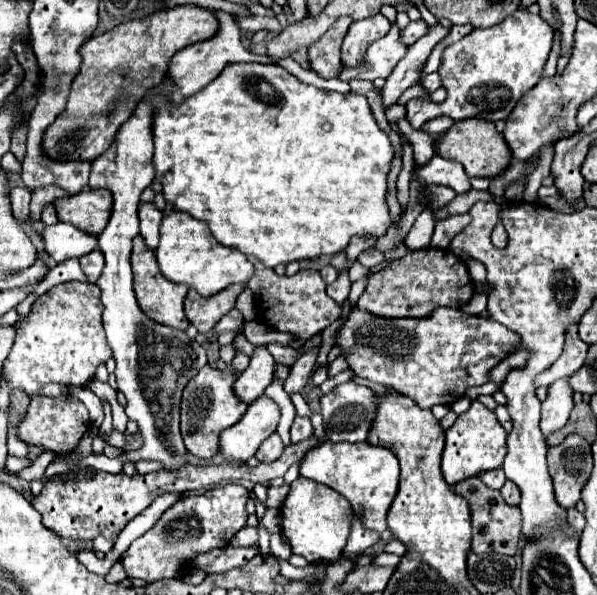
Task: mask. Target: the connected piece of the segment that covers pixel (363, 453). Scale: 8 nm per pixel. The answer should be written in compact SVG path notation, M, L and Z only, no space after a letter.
M326 441L304 455L304 459L300 461L300 475L324 483L338 491L342 497L346 497L364 529L376 533L386 531L386 511L396 495L400 475L398 459L386 447L374 447L368 441Z

